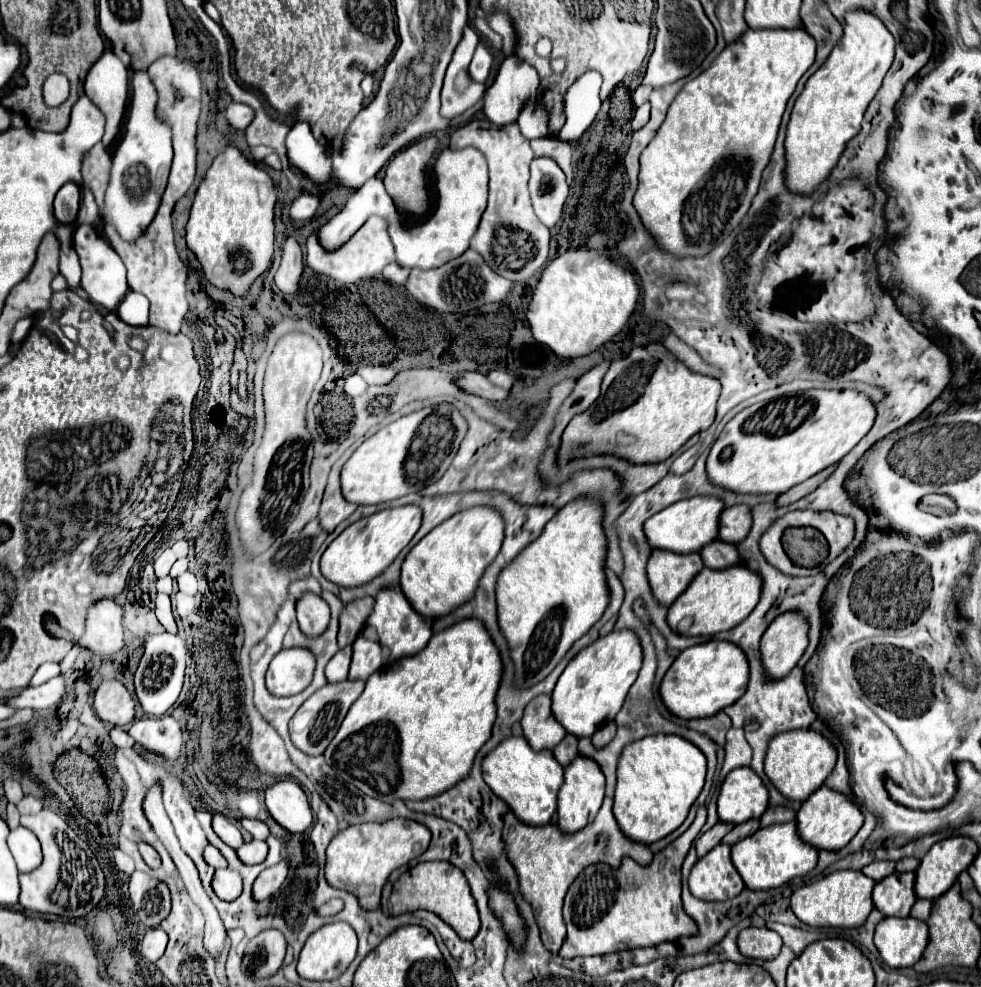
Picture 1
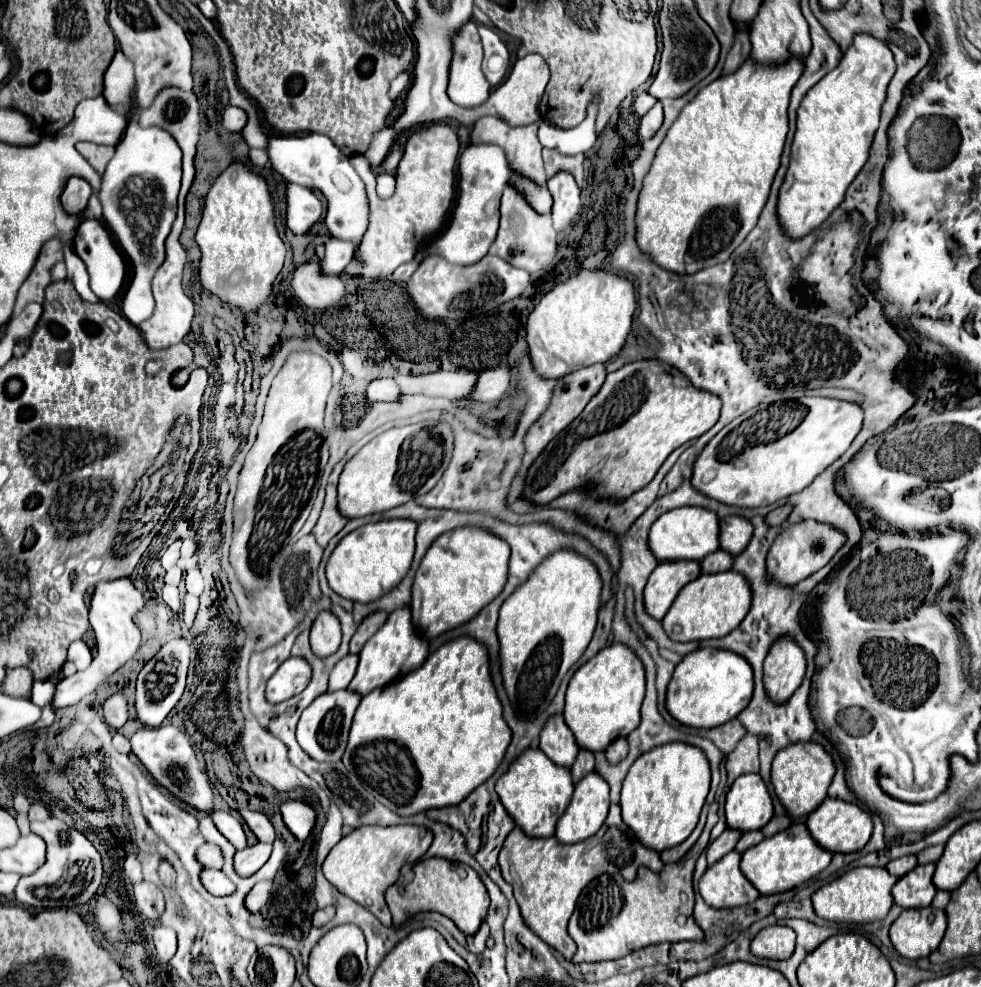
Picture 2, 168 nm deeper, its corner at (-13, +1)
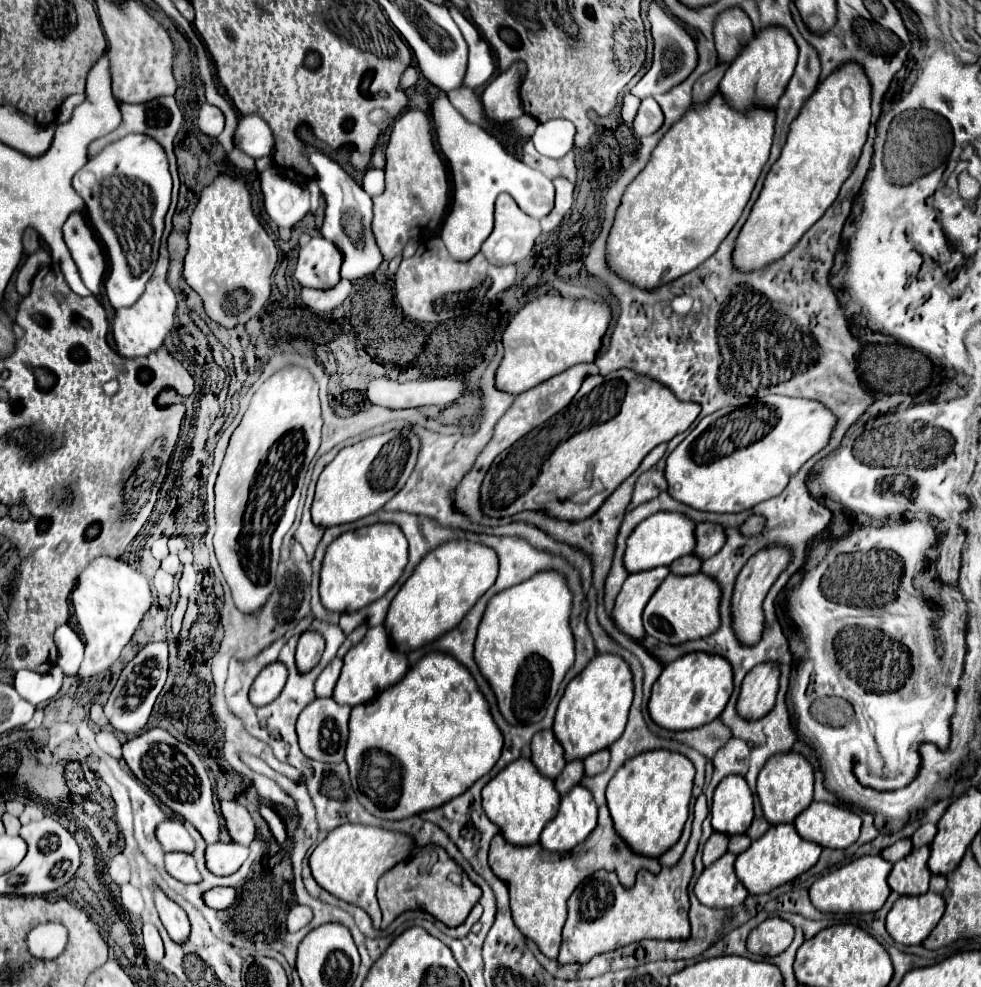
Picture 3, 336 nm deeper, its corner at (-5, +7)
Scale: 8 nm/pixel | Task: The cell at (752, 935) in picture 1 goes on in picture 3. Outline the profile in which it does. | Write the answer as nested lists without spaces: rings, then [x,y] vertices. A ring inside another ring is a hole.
[[[766,919],[748,935],[748,951],[756,955],[780,955],[794,939],[794,927],[784,919]]]

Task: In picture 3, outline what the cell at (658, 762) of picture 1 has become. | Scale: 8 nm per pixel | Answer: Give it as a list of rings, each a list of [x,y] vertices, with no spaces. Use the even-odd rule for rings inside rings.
[[[668,749],[640,753],[616,771],[608,783],[606,801],[614,829],[634,851],[640,855],[660,857],[680,839],[690,811],[694,773],[694,765],[688,757]]]

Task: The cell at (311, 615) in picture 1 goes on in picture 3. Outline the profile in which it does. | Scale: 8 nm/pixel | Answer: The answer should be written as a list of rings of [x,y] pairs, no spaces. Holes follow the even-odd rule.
[[[304,631],[298,641],[296,649],[296,665],[300,673],[310,671],[314,665],[318,665],[320,657],[324,653],[324,639],[316,631]]]

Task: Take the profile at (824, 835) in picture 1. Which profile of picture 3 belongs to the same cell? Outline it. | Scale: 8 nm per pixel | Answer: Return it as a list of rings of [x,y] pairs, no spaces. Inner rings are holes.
[[[812,801],[794,821],[802,839],[828,849],[846,849],[856,843],[860,837],[860,823],[856,813],[824,801]]]

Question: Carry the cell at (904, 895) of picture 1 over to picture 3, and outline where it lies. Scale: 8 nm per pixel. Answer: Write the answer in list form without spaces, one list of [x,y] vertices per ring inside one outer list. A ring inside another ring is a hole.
[[[920,847],[906,855],[904,859],[900,859],[888,875],[890,889],[896,891],[898,895],[924,895],[930,883],[930,871],[926,865],[928,857],[930,849]]]

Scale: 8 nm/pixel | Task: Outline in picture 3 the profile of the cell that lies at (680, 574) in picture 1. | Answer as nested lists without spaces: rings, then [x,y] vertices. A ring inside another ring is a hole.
[[[656,567],[628,575],[614,607],[614,623],[632,639],[644,639],[642,613],[648,599],[656,593],[660,583],[670,575],[670,567]]]

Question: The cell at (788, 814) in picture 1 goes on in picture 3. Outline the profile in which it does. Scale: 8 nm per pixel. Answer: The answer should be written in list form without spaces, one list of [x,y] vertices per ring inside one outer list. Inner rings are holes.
[[[760,817],[760,819],[754,819],[752,821],[752,825],[750,825],[750,829],[748,829],[748,835],[750,835],[750,839],[758,839],[758,837],[762,837],[766,831],[768,831],[768,823],[766,823],[766,819],[764,817]]]

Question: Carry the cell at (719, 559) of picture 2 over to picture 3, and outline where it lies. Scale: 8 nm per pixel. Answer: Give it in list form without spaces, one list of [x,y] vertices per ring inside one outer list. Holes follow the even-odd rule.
[[[686,555],[686,557],[680,557],[676,559],[672,565],[670,565],[672,573],[676,575],[692,575],[692,573],[698,573],[702,569],[702,559],[696,557],[696,555]]]

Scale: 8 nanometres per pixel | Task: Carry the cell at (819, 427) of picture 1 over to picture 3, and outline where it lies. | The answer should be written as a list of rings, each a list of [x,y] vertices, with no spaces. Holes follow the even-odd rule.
[[[766,395],[752,405],[744,407],[724,407],[708,417],[704,417],[690,435],[670,453],[666,459],[666,479],[668,493],[690,507],[714,513],[740,513],[752,509],[760,501],[772,499],[782,493],[788,479],[798,473],[798,469],[816,453],[820,453],[838,423],[838,417],[814,399],[786,397],[786,395]]]

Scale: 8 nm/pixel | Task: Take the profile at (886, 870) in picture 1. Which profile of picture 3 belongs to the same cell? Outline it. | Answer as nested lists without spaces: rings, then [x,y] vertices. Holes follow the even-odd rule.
[[[902,839],[902,841],[896,841],[894,845],[886,847],[886,849],[882,851],[882,857],[884,857],[886,861],[890,861],[890,863],[896,863],[896,861],[904,859],[910,851],[912,851],[912,843],[910,843],[910,839]]]

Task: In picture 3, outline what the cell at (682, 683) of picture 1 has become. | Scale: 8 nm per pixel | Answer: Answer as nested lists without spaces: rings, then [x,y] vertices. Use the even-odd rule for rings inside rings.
[[[702,651],[686,653],[678,657],[676,661],[664,665],[662,675],[652,687],[652,697],[648,703],[650,717],[660,727],[666,727],[670,731],[682,731],[682,729],[696,729],[702,727],[724,711],[732,691],[734,691],[734,679],[732,679],[732,665],[722,659],[720,655],[710,655]]]

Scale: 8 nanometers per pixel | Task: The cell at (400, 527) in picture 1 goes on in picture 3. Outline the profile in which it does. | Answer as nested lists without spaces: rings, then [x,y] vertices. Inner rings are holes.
[[[374,523],[336,537],[324,555],[320,571],[320,597],[330,611],[358,611],[380,599],[402,575],[408,563],[408,541],[394,523]]]

